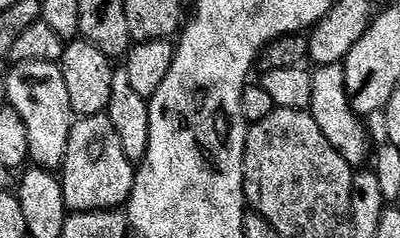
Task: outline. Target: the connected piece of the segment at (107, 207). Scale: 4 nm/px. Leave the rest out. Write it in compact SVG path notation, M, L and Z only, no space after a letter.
M108 115L74 120L65 164L59 170L66 210L73 213L120 210L133 190L135 165L129 161L131 154L123 147L119 131L115 131Z

